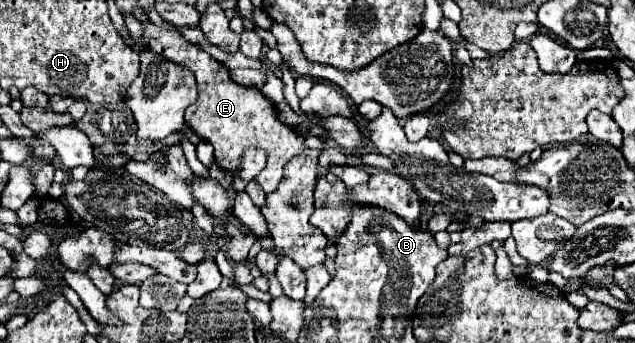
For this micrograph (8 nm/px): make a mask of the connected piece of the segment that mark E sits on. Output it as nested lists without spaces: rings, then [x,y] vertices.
[[[146,23],[144,25],[144,43],[148,43],[148,47],[154,53],[158,53],[158,55],[166,57],[168,61],[172,61],[180,67],[186,67],[194,73],[196,83],[198,83],[198,99],[196,99],[196,103],[192,103],[186,109],[184,119],[186,119],[186,125],[200,139],[212,143],[216,165],[222,171],[226,171],[228,175],[234,177],[240,171],[246,149],[258,147],[258,149],[266,151],[268,165],[254,177],[254,181],[262,187],[262,191],[266,195],[270,195],[282,181],[284,165],[294,155],[300,155],[306,149],[304,137],[300,137],[290,125],[286,125],[278,119],[276,105],[270,99],[266,99],[260,89],[236,83],[230,77],[226,65],[222,65],[220,61],[216,61],[214,57],[210,57],[202,49],[198,49],[194,43],[188,43],[186,39],[182,39],[182,35],[176,29],[164,29],[164,27]]]

